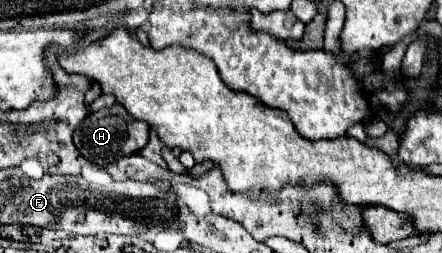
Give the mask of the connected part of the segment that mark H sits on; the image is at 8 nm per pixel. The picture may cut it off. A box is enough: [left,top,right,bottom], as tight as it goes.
[73,103,149,167]

